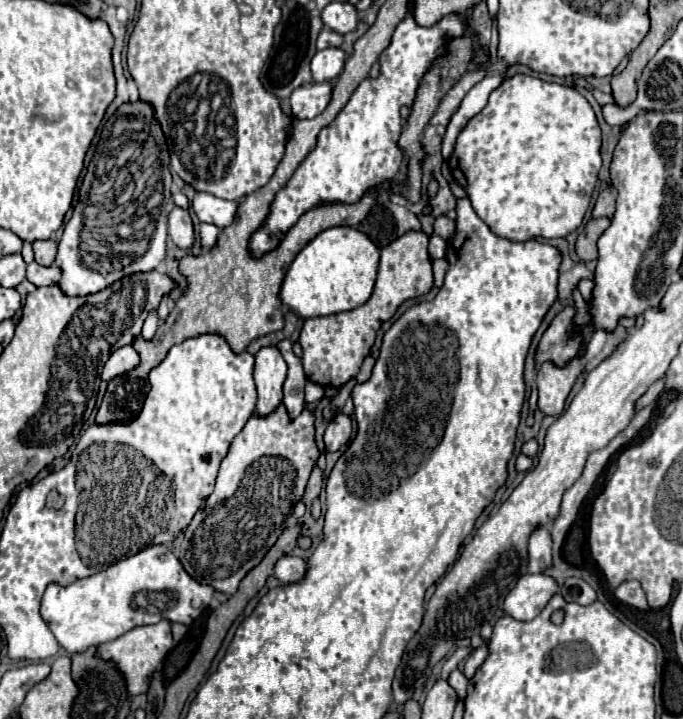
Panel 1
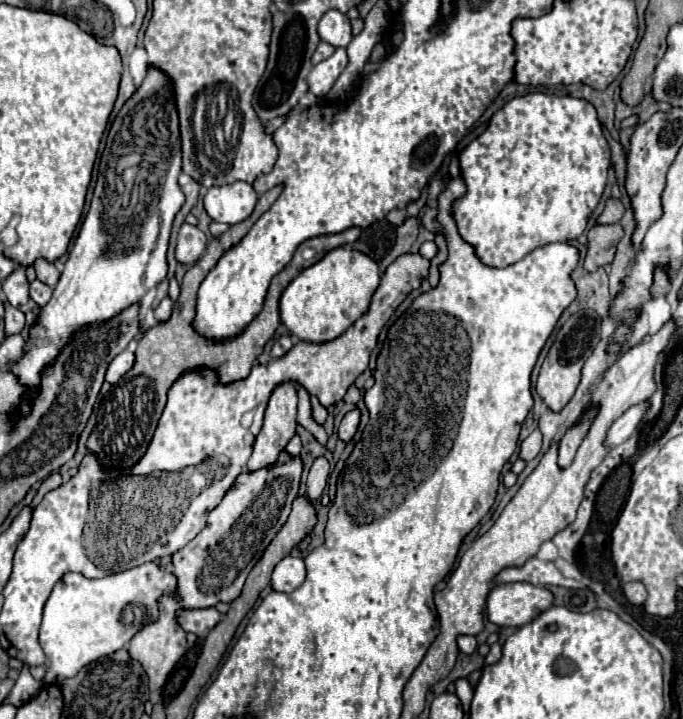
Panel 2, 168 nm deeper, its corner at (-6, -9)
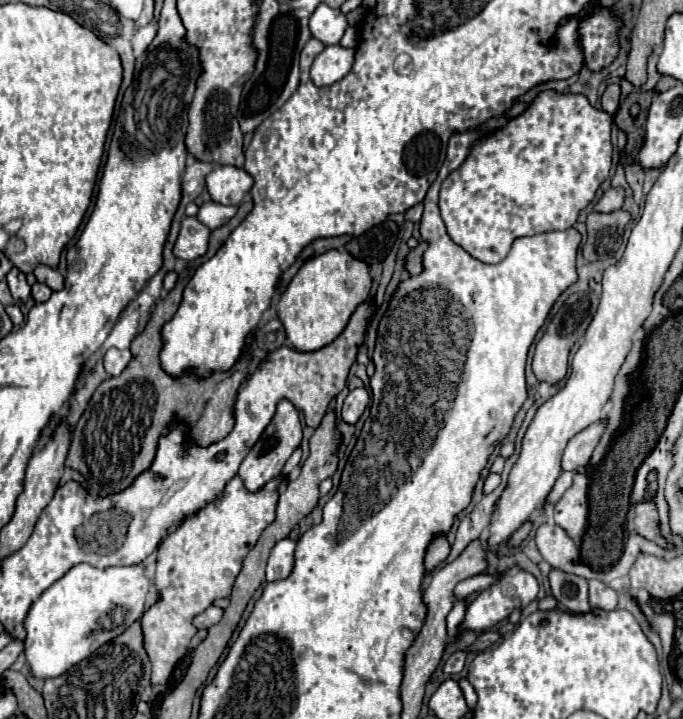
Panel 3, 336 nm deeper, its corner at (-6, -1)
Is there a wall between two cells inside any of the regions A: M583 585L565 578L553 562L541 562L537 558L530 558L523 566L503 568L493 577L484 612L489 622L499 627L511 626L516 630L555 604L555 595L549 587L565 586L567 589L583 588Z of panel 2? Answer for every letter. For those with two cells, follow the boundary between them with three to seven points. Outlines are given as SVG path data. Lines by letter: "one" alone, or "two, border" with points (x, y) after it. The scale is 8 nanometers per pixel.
A: two, border (492, 587), (502, 583), (517, 581), (548, 587)

